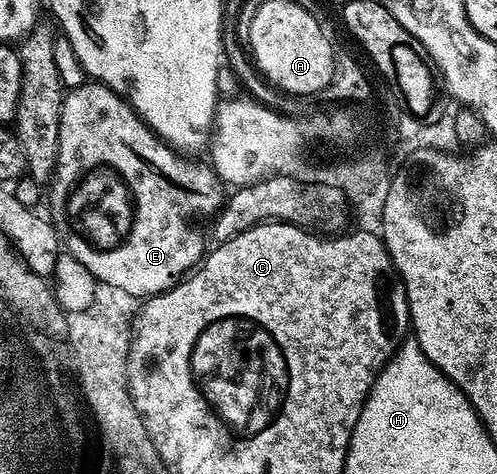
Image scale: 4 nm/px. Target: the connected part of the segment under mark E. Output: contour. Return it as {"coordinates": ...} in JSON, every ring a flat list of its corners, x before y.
{"coordinates":[[86,80,82,86,72,87,62,97,59,142,65,142,65,166,61,170,61,178,65,182,73,180,83,168,99,162,111,162,117,168,123,168,123,174,127,176,137,196,137,220,129,244,121,250,115,250,113,254,91,254,91,262,85,269,91,272,91,276,95,276,100,282,115,284,115,288,123,288,123,292,131,292,131,296,144,300,152,298,154,294,162,294,164,290,170,290,200,263,207,245,205,246,204,240,197,235,197,230,193,227,193,217,196,214,216,215,227,197,226,191,221,191,223,183,212,165,200,166,197,160,174,150,134,112,124,98,120,98,111,88,92,80]]}

